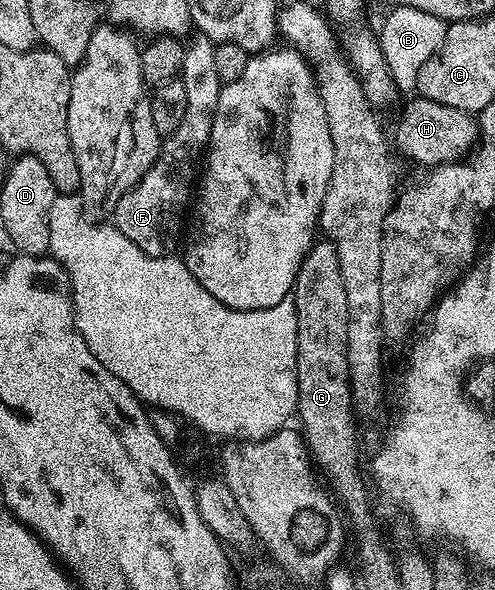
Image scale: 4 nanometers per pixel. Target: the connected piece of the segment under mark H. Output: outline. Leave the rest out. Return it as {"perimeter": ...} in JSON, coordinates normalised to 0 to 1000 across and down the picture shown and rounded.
{"perimeter":[[[834,163],[810,186],[802,208],[790,220],[790,241],[834,275],[853,275],[853,283],[873,285],[895,275],[911,275],[945,263],[966,239],[964,202],[945,186],[911,183],[869,166]]]}

